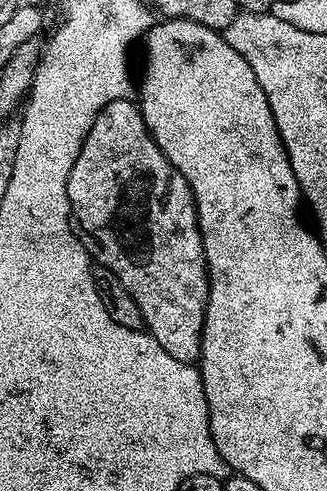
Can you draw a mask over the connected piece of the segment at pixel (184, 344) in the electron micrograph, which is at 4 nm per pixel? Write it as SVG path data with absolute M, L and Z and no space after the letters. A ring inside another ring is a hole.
M134 99L109 102L97 114L67 183L71 218L76 236L95 264L113 270L141 310L146 331L177 362L194 365L203 352L201 338L209 298L207 259L203 235L189 182L173 167L151 136Z

